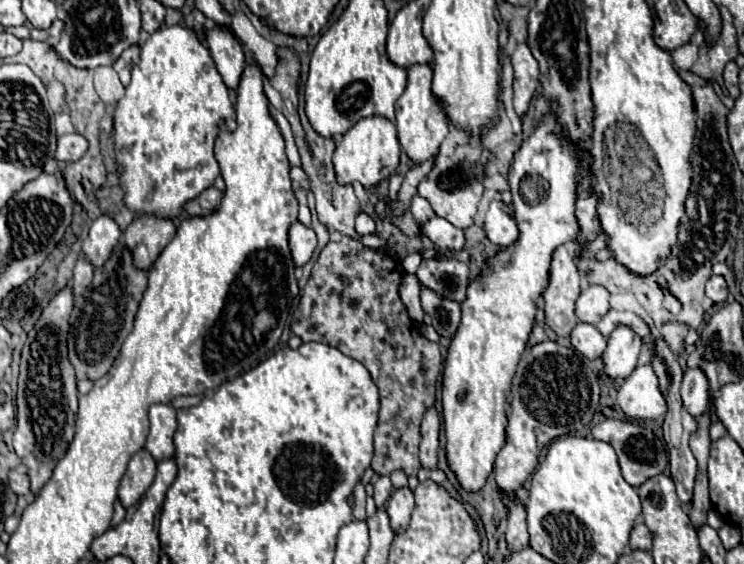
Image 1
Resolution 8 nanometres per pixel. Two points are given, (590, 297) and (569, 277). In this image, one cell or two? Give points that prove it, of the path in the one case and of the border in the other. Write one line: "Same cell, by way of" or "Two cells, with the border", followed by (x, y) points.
Two cells, with the border (579, 322), (579, 319), (576, 317), (575, 314), (575, 304), (578, 300), (578, 297), (580, 296), (583, 283)

